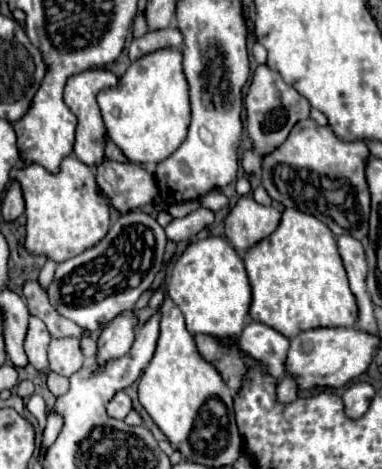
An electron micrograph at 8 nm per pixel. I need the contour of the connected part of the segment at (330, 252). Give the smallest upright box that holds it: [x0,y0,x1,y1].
[245,210,357,338]

